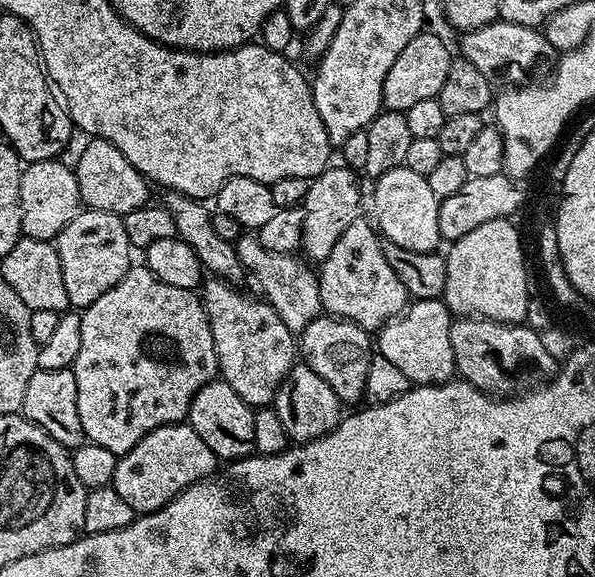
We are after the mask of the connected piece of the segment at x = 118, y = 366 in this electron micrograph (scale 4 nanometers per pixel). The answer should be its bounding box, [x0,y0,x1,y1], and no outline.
[71,264,217,455]

